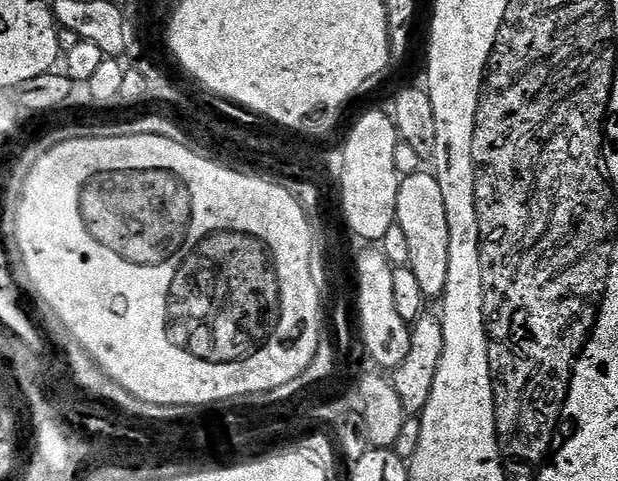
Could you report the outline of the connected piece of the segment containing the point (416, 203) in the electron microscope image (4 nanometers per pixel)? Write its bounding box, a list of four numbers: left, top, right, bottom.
[395,170,449,298]

